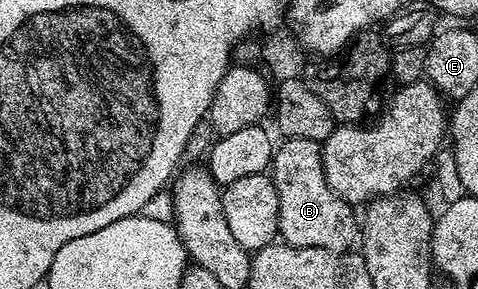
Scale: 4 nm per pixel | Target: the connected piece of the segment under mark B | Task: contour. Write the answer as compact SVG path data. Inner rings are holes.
M304 139L282 140L283 144L276 146L269 168L269 174L279 198L279 230L282 242L290 247L316 247L330 251L346 251L352 246L351 242L357 239L357 215L354 215L352 204L345 202L333 189L329 189L329 181L325 181L323 172L323 149L317 141Z

